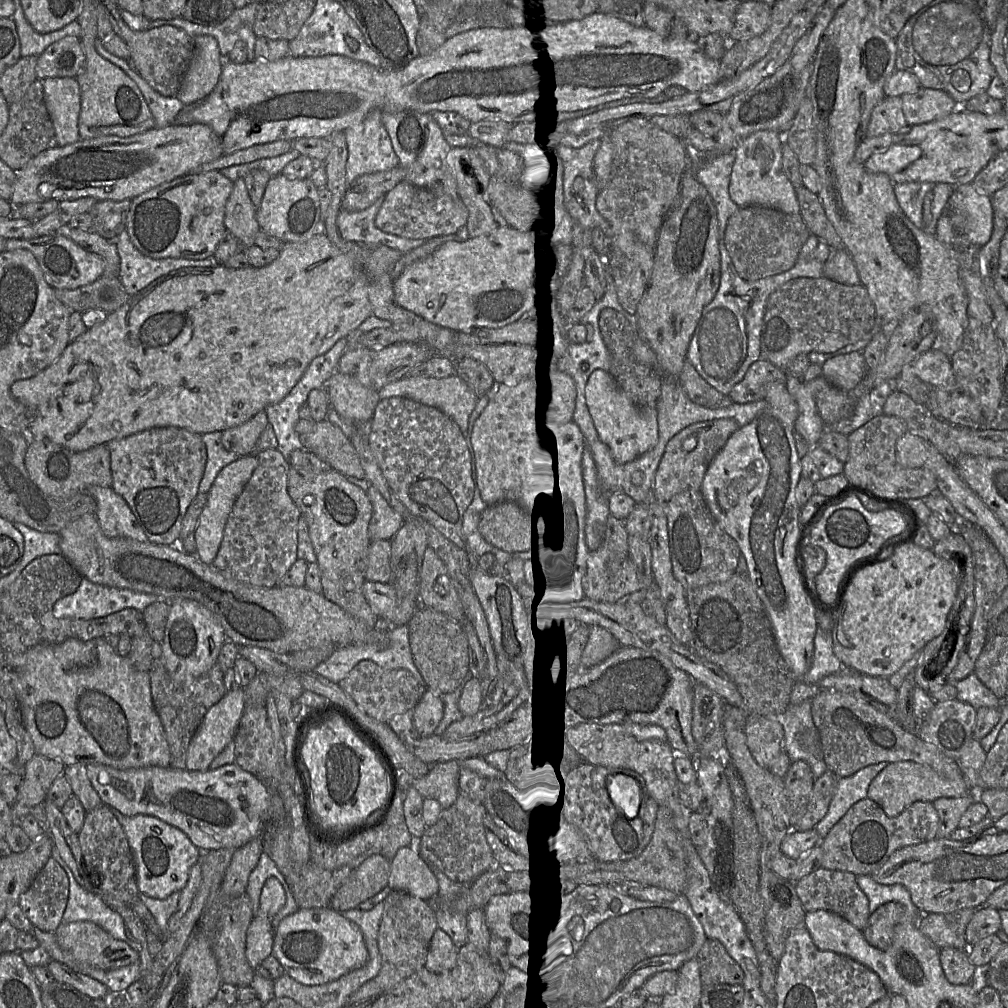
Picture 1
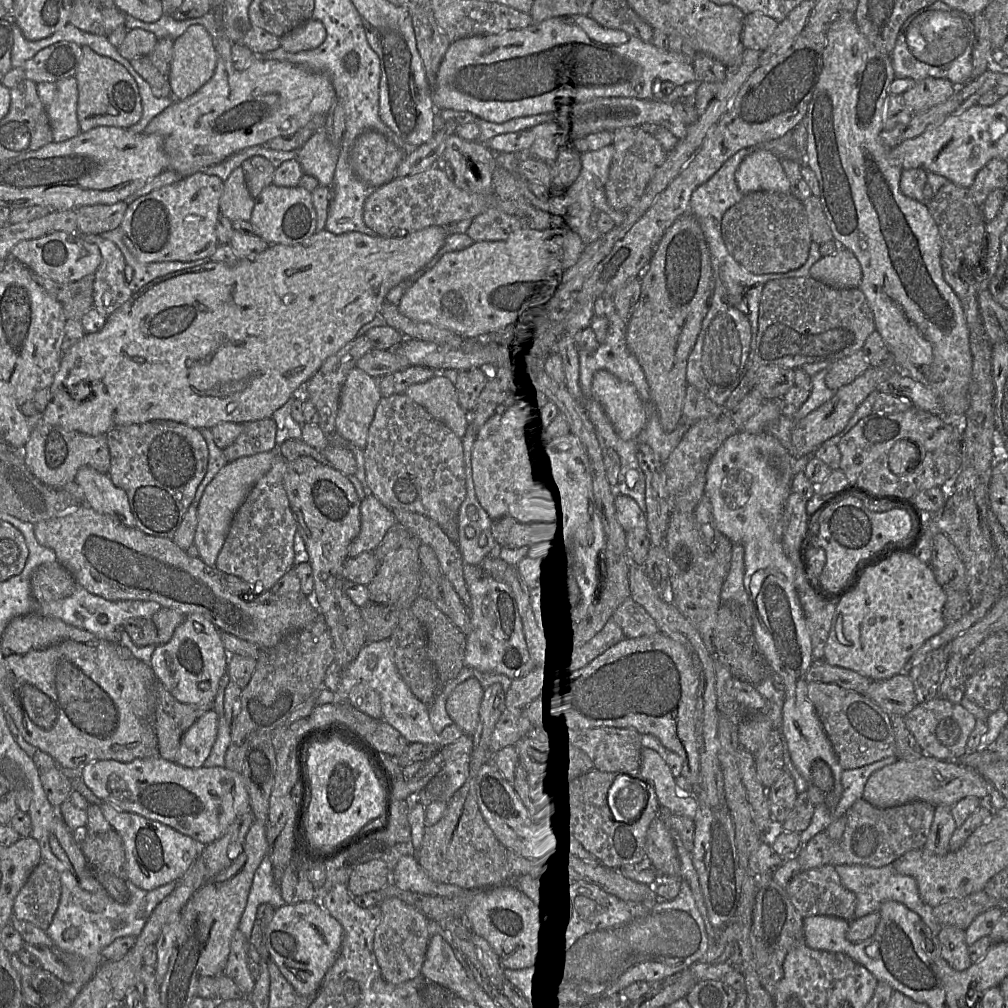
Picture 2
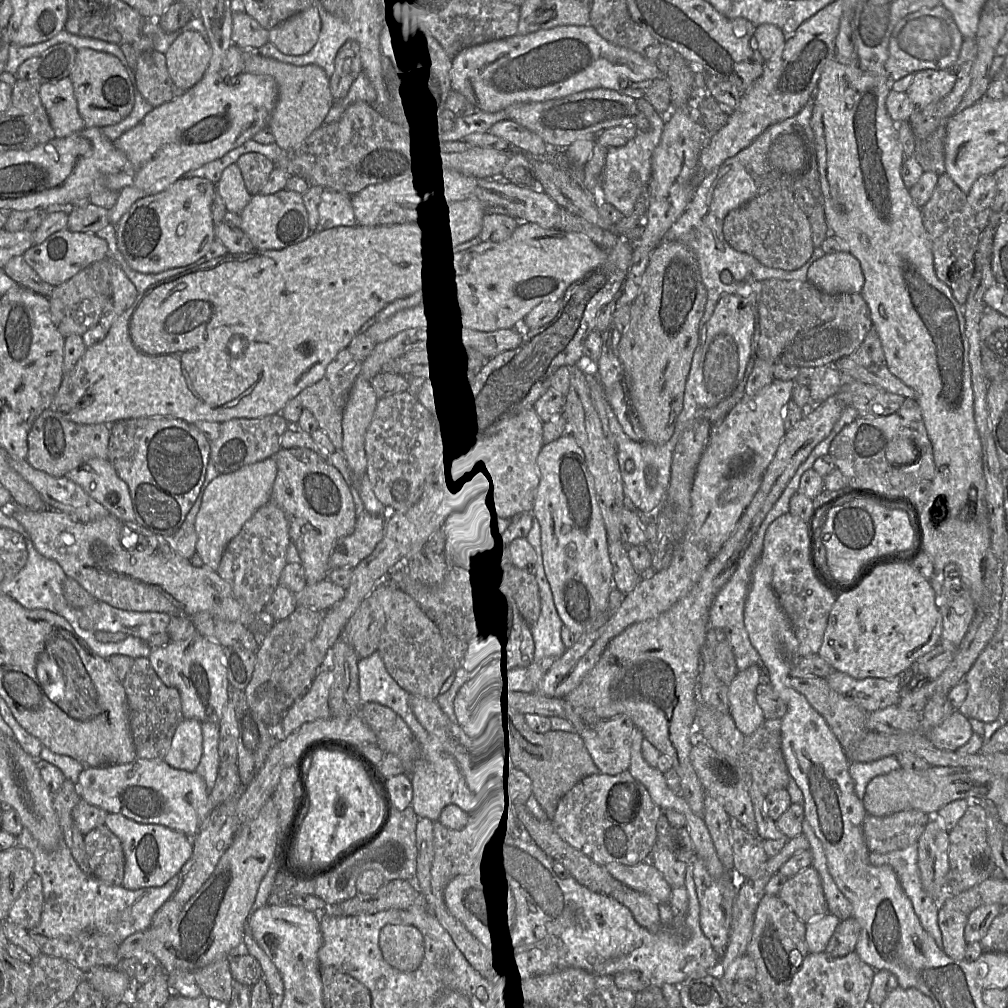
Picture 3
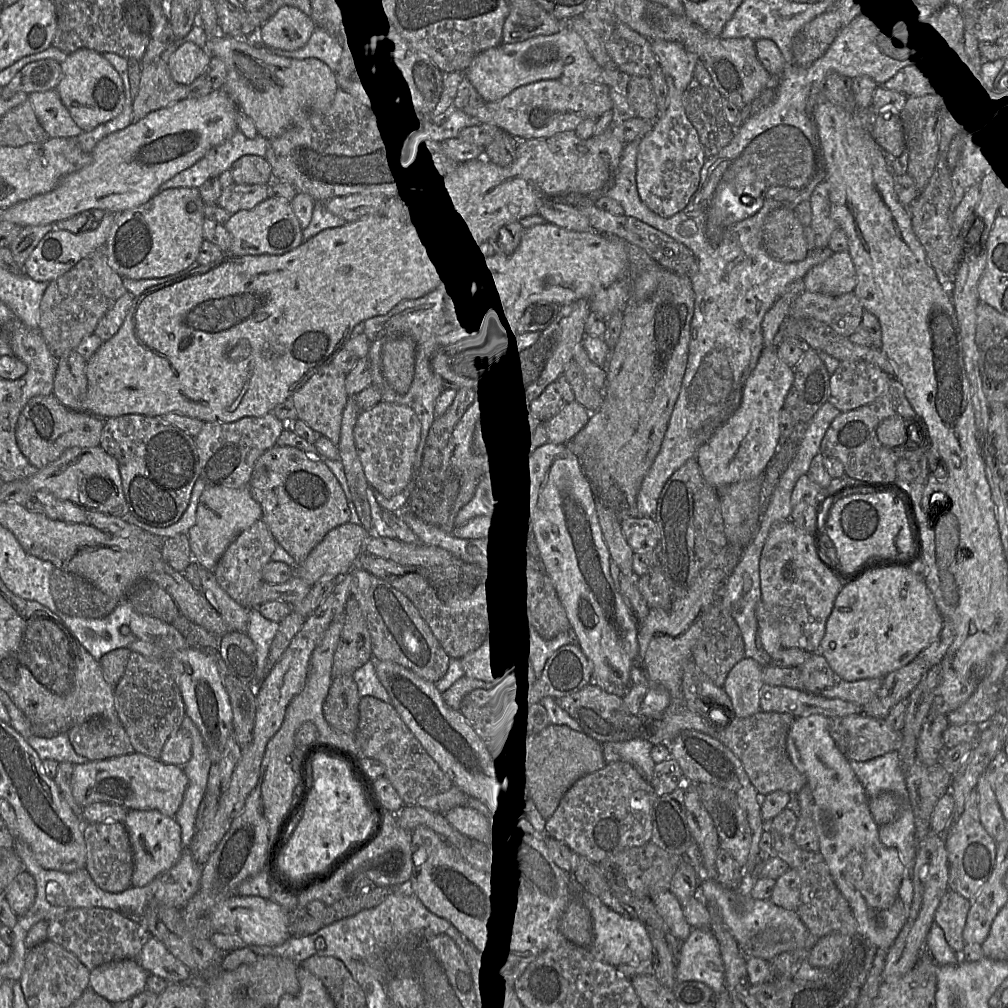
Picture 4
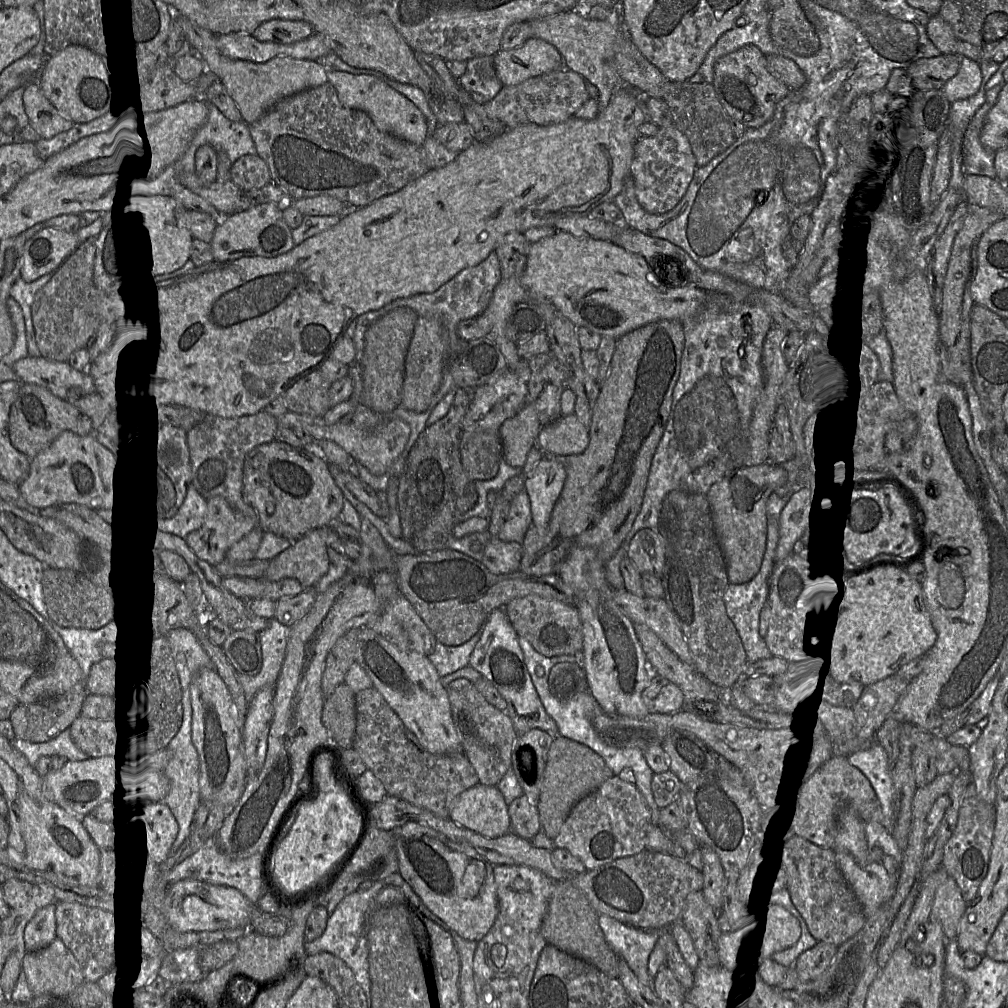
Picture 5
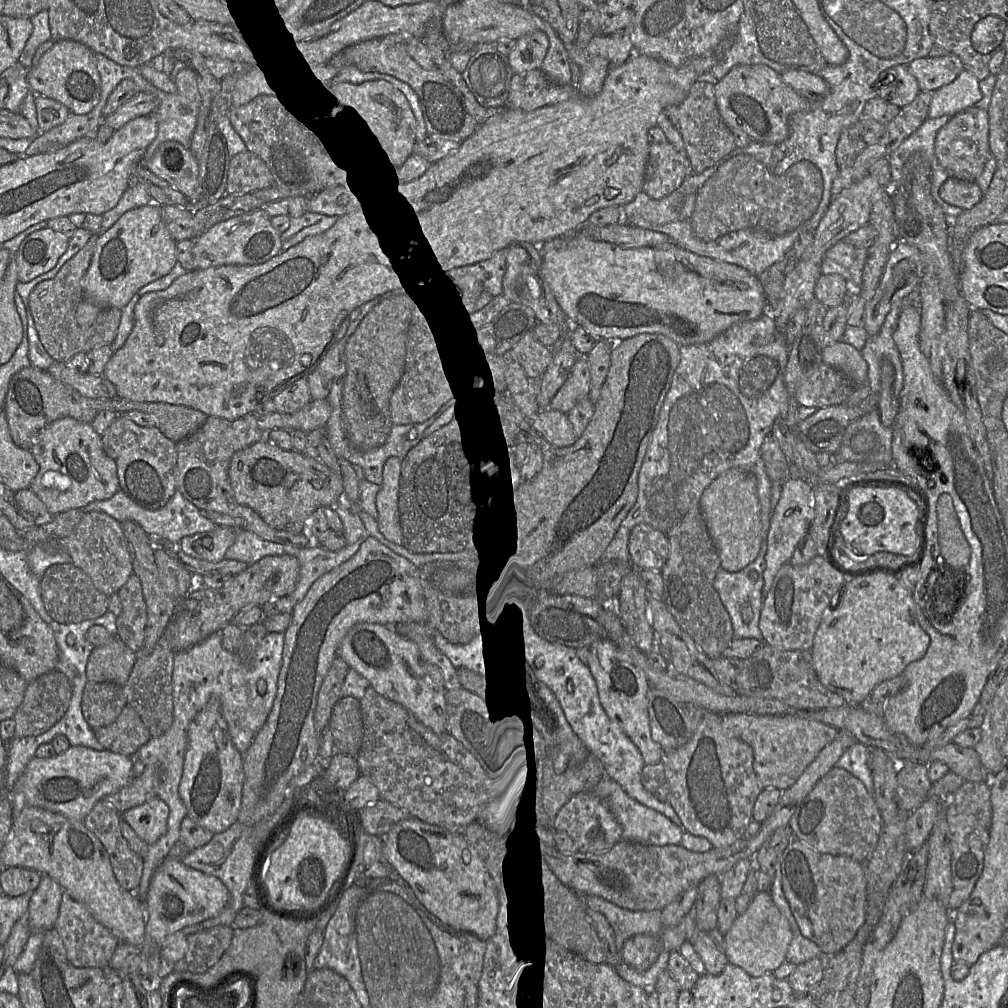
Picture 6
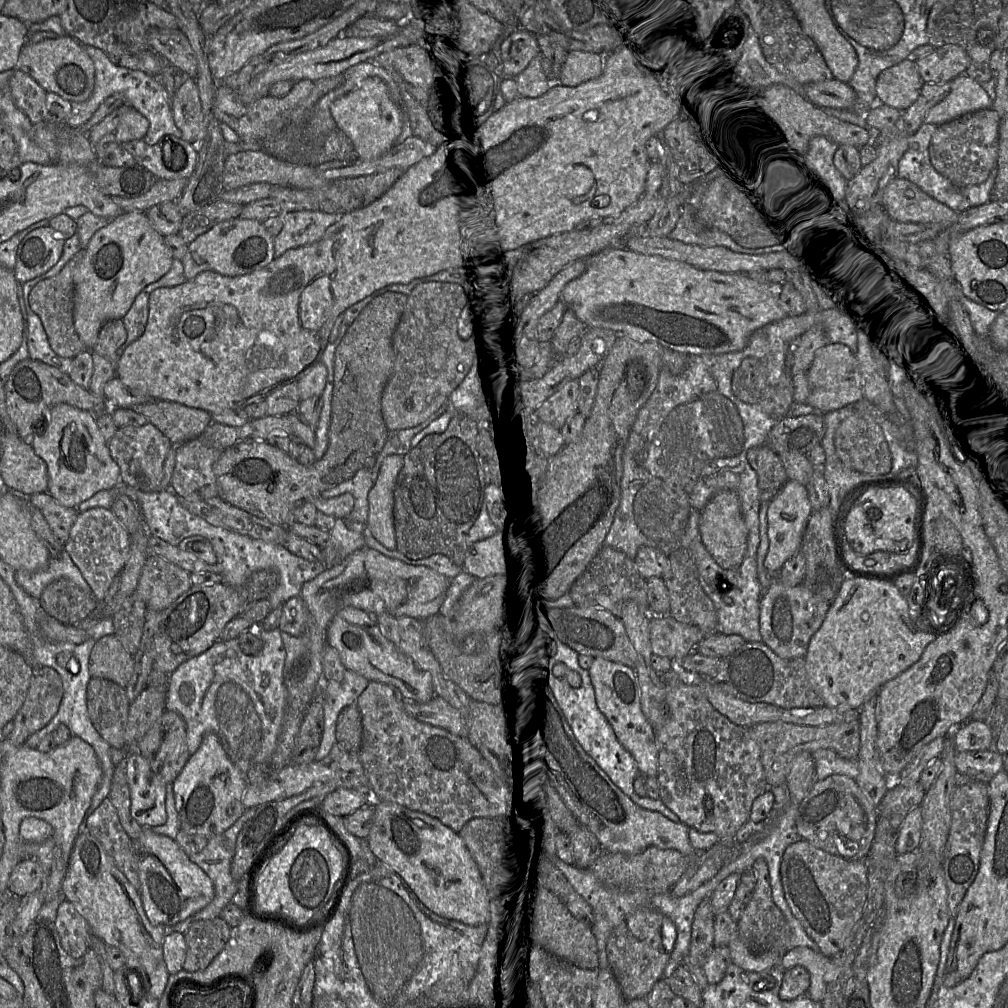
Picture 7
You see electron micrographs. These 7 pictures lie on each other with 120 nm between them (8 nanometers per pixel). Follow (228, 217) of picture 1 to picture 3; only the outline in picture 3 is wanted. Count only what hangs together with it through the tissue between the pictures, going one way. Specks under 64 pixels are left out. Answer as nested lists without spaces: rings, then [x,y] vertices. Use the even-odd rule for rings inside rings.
[[[232,163],[224,169],[220,180],[216,183],[216,190],[222,197],[227,211],[238,214],[252,198],[236,163]]]

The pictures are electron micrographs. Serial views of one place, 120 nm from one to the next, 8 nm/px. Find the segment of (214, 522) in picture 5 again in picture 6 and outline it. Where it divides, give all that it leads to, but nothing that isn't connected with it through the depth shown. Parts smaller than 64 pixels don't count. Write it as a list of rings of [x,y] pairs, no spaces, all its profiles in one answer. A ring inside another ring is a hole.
[[[217,526],[209,532],[185,536],[179,542],[179,548],[188,556],[217,563],[225,558],[229,547],[233,545],[237,530],[224,526]]]

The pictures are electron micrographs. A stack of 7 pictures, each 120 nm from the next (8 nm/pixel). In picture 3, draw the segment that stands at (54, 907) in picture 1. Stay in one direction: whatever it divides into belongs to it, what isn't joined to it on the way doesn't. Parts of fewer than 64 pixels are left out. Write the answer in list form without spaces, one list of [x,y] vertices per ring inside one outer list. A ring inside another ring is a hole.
[[[35,873],[11,905],[7,919],[31,930],[40,922],[43,904],[42,879]]]

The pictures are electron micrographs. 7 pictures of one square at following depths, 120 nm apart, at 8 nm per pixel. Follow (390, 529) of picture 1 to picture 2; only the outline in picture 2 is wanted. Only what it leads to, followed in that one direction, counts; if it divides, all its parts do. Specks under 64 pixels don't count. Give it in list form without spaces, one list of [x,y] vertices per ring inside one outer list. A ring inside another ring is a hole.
[[[369,494],[361,501],[360,523],[360,532],[348,548],[348,558],[354,558],[364,552],[373,552],[388,530],[397,524],[397,520],[390,509],[373,494]]]

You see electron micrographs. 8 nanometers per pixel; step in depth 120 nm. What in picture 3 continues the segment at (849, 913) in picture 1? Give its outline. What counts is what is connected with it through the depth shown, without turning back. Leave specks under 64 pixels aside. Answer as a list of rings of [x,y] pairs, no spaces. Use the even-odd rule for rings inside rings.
[[[812,866],[788,878],[777,896],[804,923],[828,913],[820,876]]]

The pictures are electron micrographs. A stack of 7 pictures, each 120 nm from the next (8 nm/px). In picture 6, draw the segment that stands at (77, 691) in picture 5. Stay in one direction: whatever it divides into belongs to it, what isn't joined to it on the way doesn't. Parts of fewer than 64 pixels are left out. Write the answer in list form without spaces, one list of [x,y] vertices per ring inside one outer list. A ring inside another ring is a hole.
[[[57,670],[40,675],[28,683],[24,698],[13,716],[16,723],[14,738],[37,736],[48,731],[66,713],[71,696],[72,686],[69,678]]]

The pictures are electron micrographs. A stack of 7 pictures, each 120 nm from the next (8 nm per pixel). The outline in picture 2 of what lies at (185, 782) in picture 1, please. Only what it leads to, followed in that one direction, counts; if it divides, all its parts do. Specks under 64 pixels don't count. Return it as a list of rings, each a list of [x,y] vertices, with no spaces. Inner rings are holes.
[[[156,755],[137,758],[131,762],[95,761],[81,769],[81,777],[85,785],[103,802],[170,826],[196,840],[201,847],[219,839],[237,817],[250,810],[249,795],[242,773],[225,767],[187,768]]]

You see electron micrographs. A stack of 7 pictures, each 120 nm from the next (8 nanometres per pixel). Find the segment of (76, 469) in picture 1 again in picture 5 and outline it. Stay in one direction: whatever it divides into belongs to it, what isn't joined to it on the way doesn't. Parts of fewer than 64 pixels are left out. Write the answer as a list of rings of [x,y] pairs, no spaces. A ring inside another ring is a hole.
[[[21,383],[17,398],[10,408],[8,430],[13,447],[30,460],[49,447],[64,431],[79,436],[94,433],[91,419],[87,415],[48,389],[32,383]]]

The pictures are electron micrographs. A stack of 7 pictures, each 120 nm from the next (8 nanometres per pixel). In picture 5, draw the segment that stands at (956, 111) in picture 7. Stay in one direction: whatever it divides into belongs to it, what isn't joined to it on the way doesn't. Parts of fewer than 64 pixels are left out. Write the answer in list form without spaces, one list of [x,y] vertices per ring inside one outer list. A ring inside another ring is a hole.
[[[967,57],[960,58],[960,68],[942,88],[942,94],[953,103],[975,95],[982,81],[980,63]]]

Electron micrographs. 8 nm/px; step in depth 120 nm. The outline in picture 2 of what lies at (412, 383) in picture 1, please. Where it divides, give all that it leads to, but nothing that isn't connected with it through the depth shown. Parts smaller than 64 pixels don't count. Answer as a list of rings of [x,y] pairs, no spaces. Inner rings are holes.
[[[436,373],[425,382],[410,385],[404,394],[456,436],[464,437],[469,414],[459,405],[455,385],[446,375]]]

